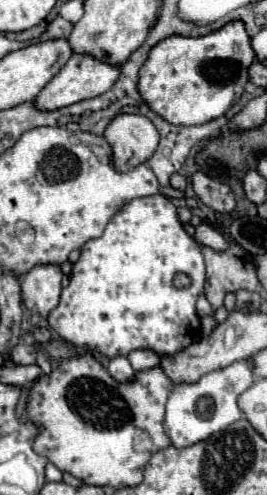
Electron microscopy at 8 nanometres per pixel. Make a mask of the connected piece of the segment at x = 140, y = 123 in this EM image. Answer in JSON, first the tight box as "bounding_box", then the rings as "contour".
{"bounding_box":[104,114,160,172],"contour":[[[118,114],[104,132],[114,152],[114,166],[128,172],[144,164],[156,150],[160,134],[156,126],[140,114]]]}

